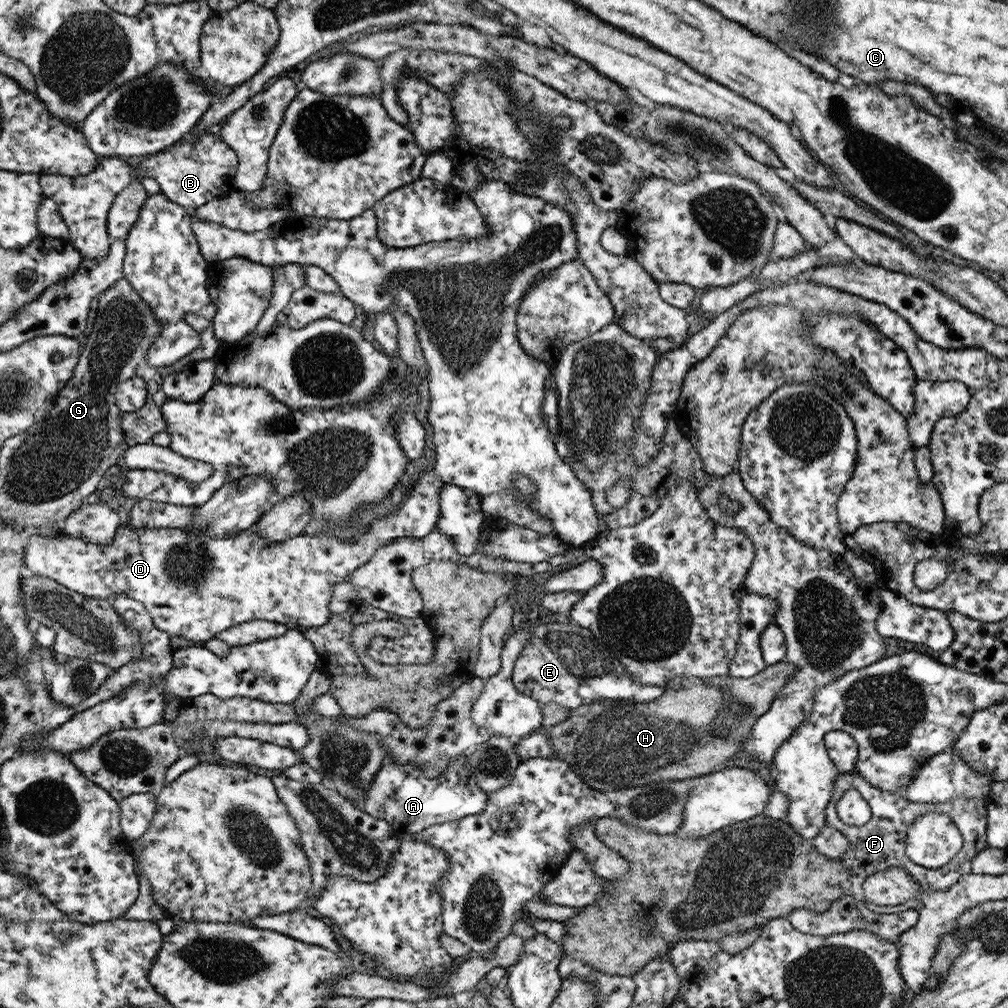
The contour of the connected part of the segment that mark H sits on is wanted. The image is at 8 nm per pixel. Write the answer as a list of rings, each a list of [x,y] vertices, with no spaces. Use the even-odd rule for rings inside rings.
[[[786,660],[780,661],[779,663],[773,663],[772,665],[767,665],[760,674],[752,676],[752,678],[734,678],[732,676],[716,676],[712,680],[698,677],[682,677],[674,676],[672,680],[668,680],[667,687],[664,693],[658,698],[651,700],[650,702],[629,702],[629,701],[619,701],[619,702],[609,702],[609,701],[598,701],[594,702],[592,705],[586,704],[572,710],[569,718],[566,720],[555,724],[549,728],[549,740],[554,749],[554,759],[563,760],[570,765],[570,768],[584,780],[584,784],[590,786],[594,790],[608,791],[608,790],[620,790],[629,789],[632,787],[641,787],[648,782],[658,782],[658,781],[670,781],[670,780],[691,780],[696,777],[707,775],[708,773],[714,772],[718,764],[722,764],[727,761],[727,759],[734,756],[737,752],[742,750],[742,743],[744,739],[750,735],[754,723],[757,721],[759,716],[762,716],[765,712],[770,710],[770,705],[776,697],[776,694],[784,688],[784,684],[790,680],[790,674],[794,676],[794,672],[798,670],[798,665],[794,665]]]

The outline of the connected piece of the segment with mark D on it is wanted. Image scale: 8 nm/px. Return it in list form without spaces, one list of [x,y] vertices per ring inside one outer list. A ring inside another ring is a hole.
[[[434,468],[423,470],[422,475],[416,476],[410,497],[399,510],[393,510],[382,520],[372,519],[364,534],[354,537],[352,533],[345,539],[301,534],[284,542],[268,544],[254,532],[253,527],[238,532],[232,538],[208,538],[208,532],[170,528],[144,528],[138,531],[127,523],[119,526],[112,544],[106,546],[88,544],[84,538],[64,532],[48,538],[32,534],[24,560],[32,573],[56,579],[68,589],[95,599],[112,600],[116,593],[126,593],[145,606],[158,630],[168,633],[170,637],[181,636],[192,643],[206,643],[223,630],[258,619],[281,622],[289,629],[303,633],[306,629],[327,624],[332,615],[329,609],[332,587],[368,564],[378,548],[388,545],[396,537],[424,538],[435,530],[440,518],[439,493],[444,485],[446,482],[436,476]]]

